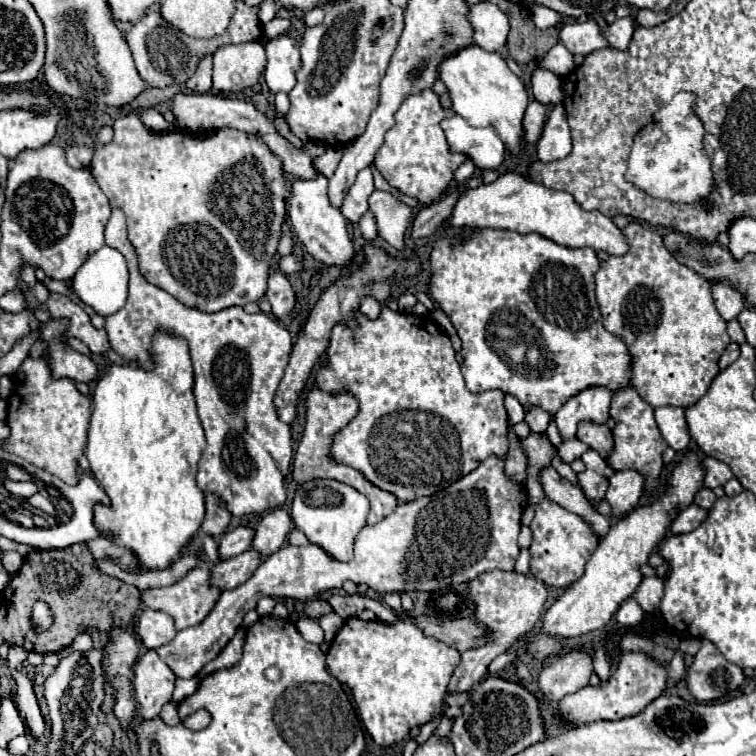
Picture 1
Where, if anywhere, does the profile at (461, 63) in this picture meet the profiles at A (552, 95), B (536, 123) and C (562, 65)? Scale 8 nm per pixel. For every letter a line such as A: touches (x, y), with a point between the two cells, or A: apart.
A: touches (528, 90)
B: touches (522, 123)
C: apart

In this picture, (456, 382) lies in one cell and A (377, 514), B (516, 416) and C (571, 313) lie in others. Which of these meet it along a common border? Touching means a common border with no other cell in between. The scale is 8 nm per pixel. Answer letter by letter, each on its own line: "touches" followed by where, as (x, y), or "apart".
A: touches (340, 430)
B: touches (505, 408)
C: touches (479, 391)

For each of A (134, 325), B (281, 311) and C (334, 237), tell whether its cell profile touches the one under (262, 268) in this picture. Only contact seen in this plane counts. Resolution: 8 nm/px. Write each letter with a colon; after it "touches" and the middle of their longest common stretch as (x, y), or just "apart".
A: touches (157, 285)
B: touches (267, 282)
C: touches (286, 199)

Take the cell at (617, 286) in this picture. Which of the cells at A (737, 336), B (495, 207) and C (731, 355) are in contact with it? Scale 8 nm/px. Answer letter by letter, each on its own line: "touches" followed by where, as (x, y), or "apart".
A: touches (728, 332)
B: touches (626, 243)
C: touches (721, 355)

